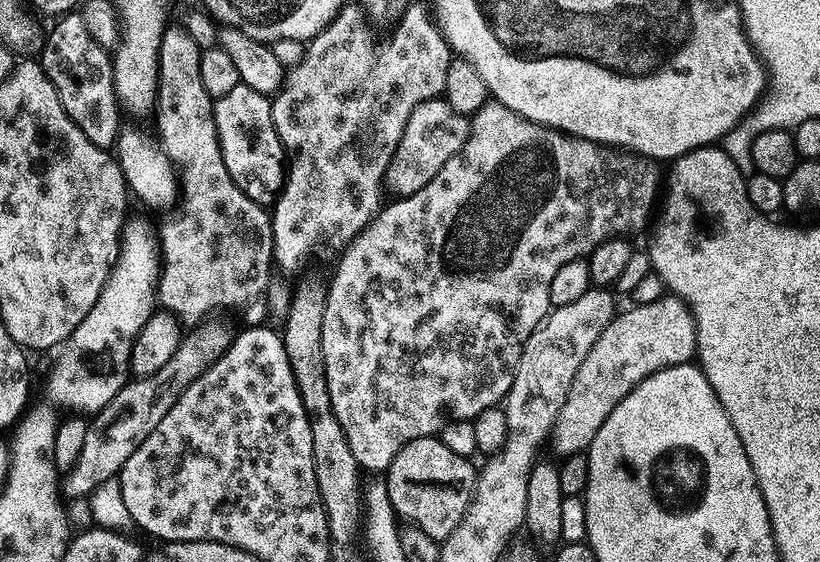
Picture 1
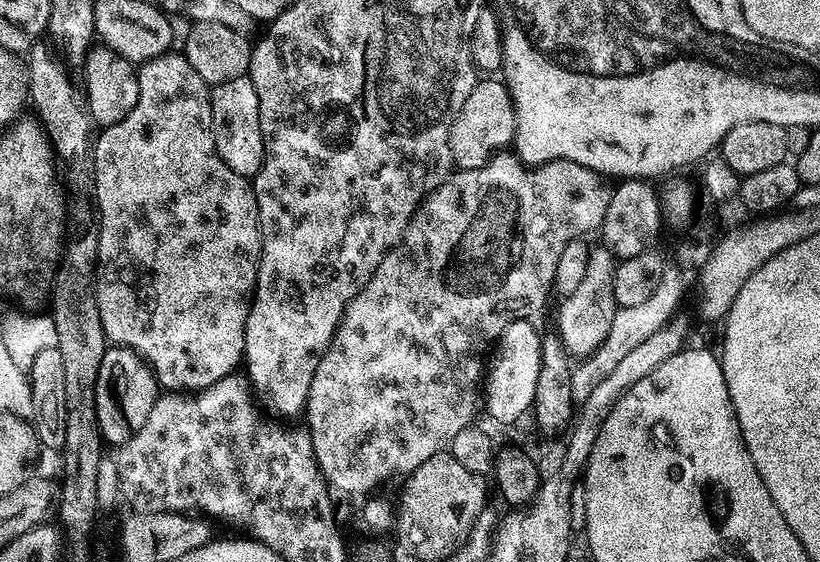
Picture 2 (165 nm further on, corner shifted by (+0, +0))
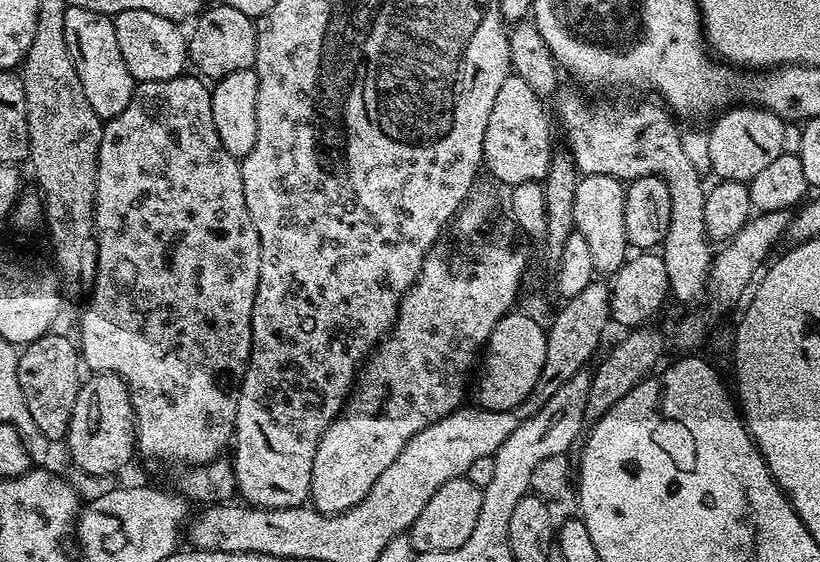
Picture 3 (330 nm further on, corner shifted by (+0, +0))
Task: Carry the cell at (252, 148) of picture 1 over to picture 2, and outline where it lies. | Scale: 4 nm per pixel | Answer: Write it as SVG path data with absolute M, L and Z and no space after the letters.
M248 75L234 78L234 82L215 85L211 93L212 137L222 162L226 162L234 174L254 178L264 164L264 143L258 122L258 90L254 90L254 82Z

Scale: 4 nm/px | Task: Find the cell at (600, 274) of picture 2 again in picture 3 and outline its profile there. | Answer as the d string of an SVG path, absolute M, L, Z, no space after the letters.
M581 175L574 194L574 231L586 238L597 273L611 274L624 265L630 255L626 238L625 185L613 176Z

